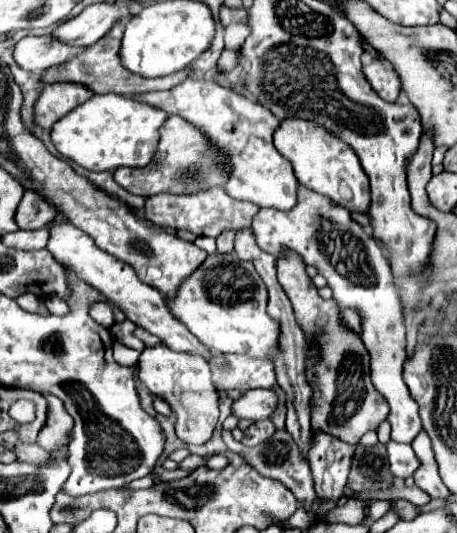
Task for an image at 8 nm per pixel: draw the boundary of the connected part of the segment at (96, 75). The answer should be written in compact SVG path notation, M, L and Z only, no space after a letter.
M120 22L116 26L112 26L112 30L100 38L96 44L92 44L88 50L80 52L78 56L70 58L66 64L60 66L52 66L42 74L42 82L44 84L54 84L54 82L72 82L72 84L82 84L86 86L90 92L94 94L118 94L118 96L134 96L134 94L142 94L142 92L152 92L152 90L168 90L180 82L184 82L188 78L188 70L180 72L180 74L170 74L164 78L140 78L136 74L128 74L128 70L124 70L120 66L120 62L116 62L116 50L120 50L120 40L122 40L122 32L124 26L120 26Z

